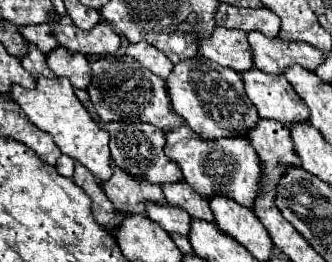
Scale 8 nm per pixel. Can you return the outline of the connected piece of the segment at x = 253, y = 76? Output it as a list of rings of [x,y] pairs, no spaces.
[[[258,69],[242,73],[246,95],[256,105],[262,119],[274,119],[284,125],[310,121],[310,109],[296,95],[284,75],[268,75]]]

